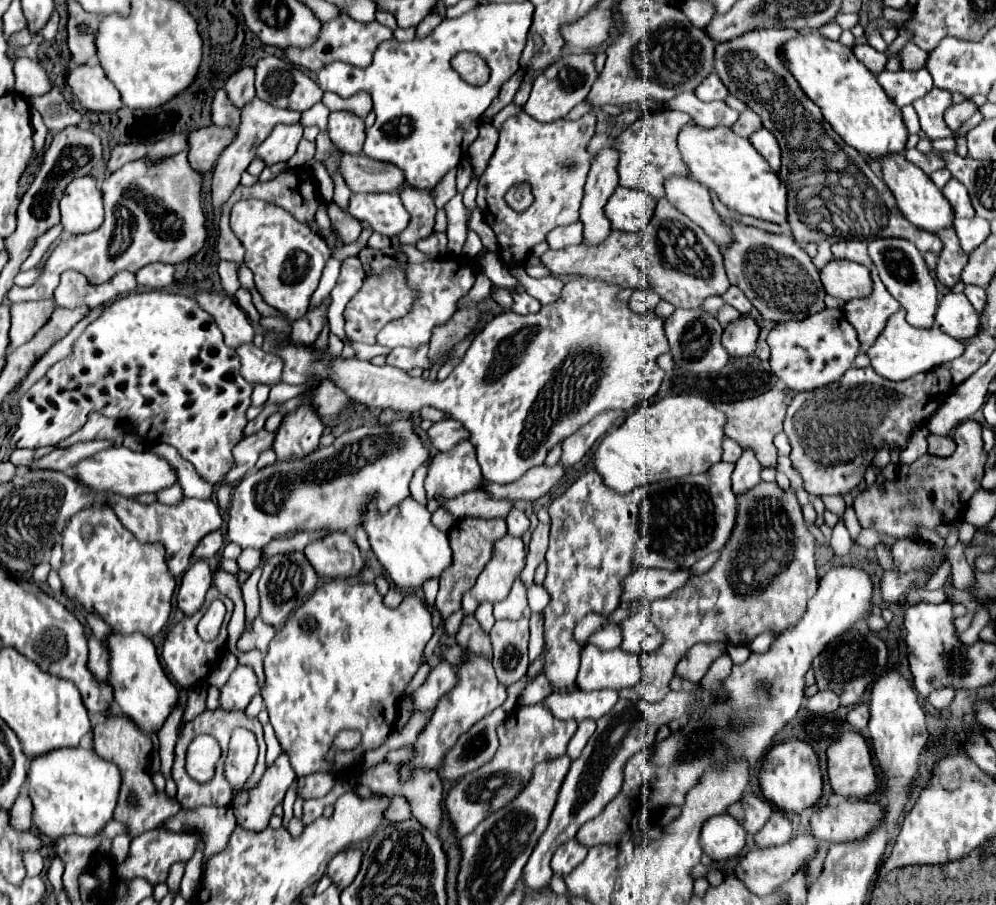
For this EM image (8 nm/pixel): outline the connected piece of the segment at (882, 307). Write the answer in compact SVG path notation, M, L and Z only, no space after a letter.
M870 266L872 274L872 294L866 298L850 300L846 304L846 320L856 328L860 340L860 352L866 352L872 346L872 340L882 332L888 316L900 310L900 304L890 296L884 282L878 276L876 266Z

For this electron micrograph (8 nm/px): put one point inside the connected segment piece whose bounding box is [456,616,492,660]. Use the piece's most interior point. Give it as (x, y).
(471, 635)

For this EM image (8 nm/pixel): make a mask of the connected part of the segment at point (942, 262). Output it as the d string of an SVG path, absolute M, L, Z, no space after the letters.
M944 228L938 232L944 248L938 256L938 268L936 268L936 278L940 280L940 284L944 284L946 288L954 288L960 282L960 274L964 270L964 266L968 264L968 256L964 254L964 250L960 248L958 236L954 232L954 228Z

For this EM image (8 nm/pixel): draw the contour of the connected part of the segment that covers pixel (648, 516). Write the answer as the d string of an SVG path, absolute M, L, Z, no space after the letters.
M718 462L704 474L638 486L626 494L616 494L616 490L604 484L598 472L588 472L580 476L562 496L558 496L550 504L548 512L552 518L552 526L550 526L550 548L546 552L548 572L544 580L544 588L550 594L550 604L544 608L542 614L544 614L544 638L548 646L544 670L552 684L556 684L558 688L576 688L574 680L578 673L580 646L572 640L572 630L588 614L610 616L616 608L620 608L624 592L622 580L638 568L640 552L642 558L644 554L648 554L648 568L672 568L674 562L670 556L680 556L680 566L684 562L690 562L692 566L702 556L724 548L736 526L736 496L732 494L730 488L732 468L734 464Z

